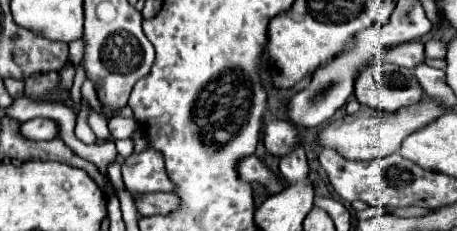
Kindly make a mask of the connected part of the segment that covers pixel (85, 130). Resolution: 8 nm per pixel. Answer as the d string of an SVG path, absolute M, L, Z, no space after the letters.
M82 103L82 109L80 109L78 121L76 121L76 137L78 137L82 143L94 145L98 139L96 139L96 135L92 133L92 129L88 127L88 123L86 123L86 117L88 117L88 107Z

